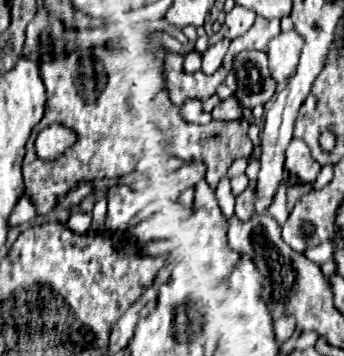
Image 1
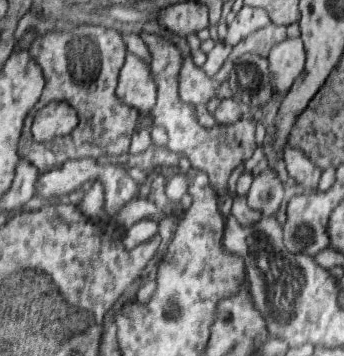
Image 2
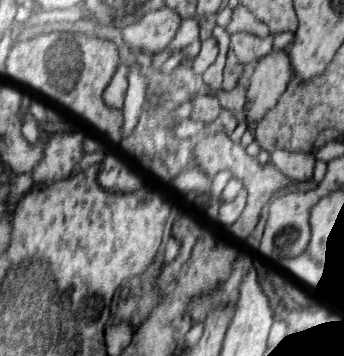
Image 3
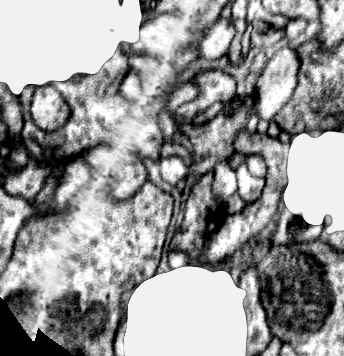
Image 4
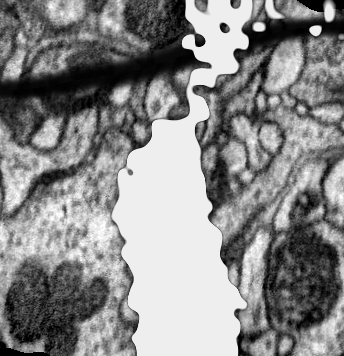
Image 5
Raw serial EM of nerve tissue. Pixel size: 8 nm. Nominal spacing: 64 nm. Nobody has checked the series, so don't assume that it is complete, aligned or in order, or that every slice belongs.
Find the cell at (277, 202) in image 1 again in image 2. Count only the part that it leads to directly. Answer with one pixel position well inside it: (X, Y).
(267, 194)

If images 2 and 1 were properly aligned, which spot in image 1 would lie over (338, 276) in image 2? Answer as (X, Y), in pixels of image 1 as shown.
(340, 267)

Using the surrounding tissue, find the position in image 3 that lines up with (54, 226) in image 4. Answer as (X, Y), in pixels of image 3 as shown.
(61, 193)

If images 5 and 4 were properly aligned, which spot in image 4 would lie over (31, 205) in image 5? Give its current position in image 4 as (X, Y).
(19, 252)

